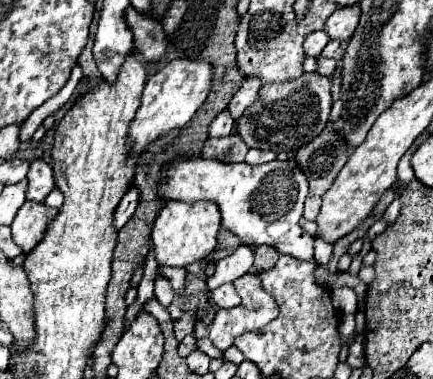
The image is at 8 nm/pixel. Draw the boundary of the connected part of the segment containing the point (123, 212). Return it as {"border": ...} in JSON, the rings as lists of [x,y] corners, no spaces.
{"border":[[[131,187],[131,191],[125,193],[125,197],[119,201],[119,205],[117,205],[115,213],[113,213],[113,227],[115,227],[115,231],[119,231],[131,219],[131,215],[135,213],[137,203],[139,203],[139,193]]]}

